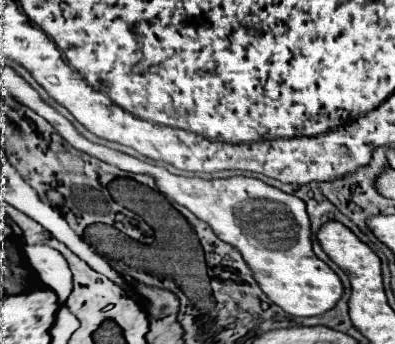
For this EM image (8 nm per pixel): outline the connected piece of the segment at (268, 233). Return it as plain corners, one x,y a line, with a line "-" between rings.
91,154
129,174
149,174
155,178
159,192
177,204
189,208
199,220
207,222
215,234
239,248
241,256
253,270
255,280
271,302
291,316
319,316
331,310
343,294
341,278
321,262
311,244
311,222
301,198
285,194
257,178
233,176
223,180
205,180
199,176
175,176
161,166
141,162
129,154

